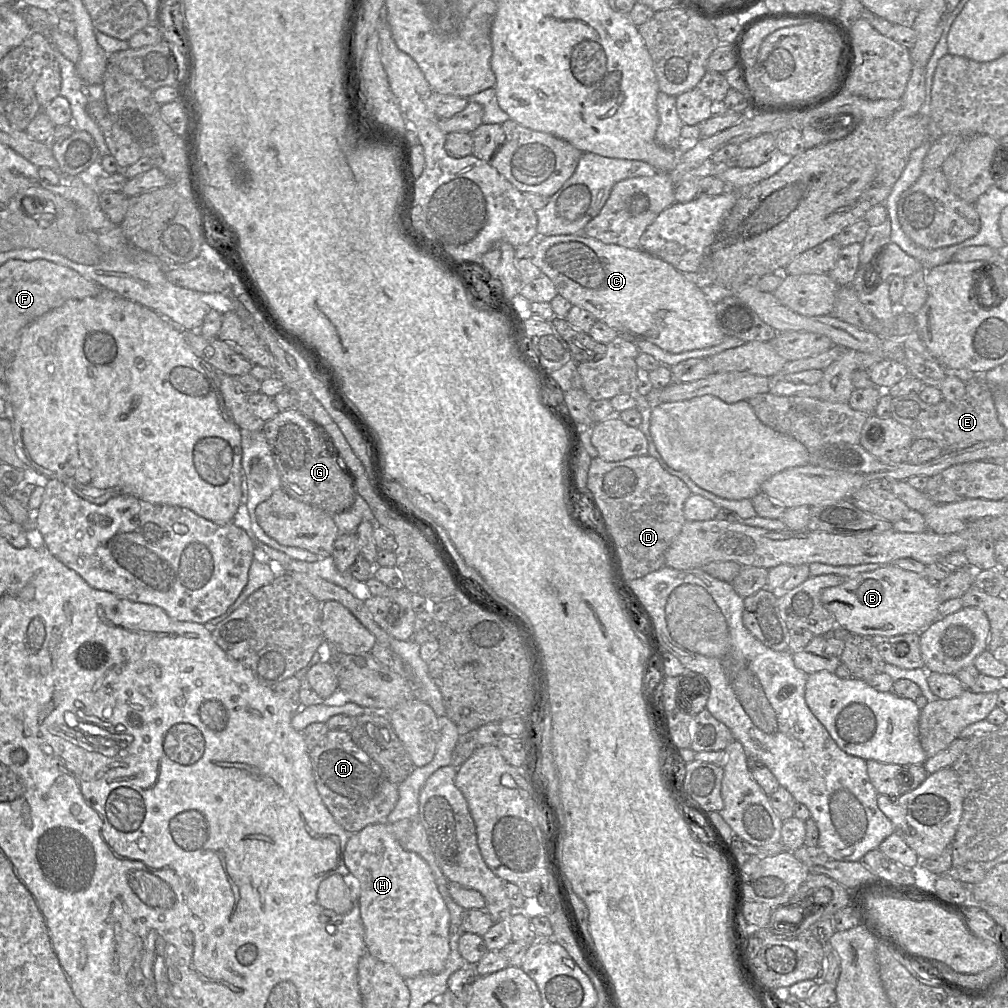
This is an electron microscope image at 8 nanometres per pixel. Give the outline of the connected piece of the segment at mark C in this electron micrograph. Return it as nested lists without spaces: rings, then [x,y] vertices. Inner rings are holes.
[[[555,235],[539,237],[534,244],[533,263],[546,275],[554,284],[558,294],[568,300],[572,305],[589,311],[596,319],[615,329],[619,334],[627,334],[637,340],[644,340],[653,343],[664,351],[677,354],[686,351],[708,348],[719,344],[725,337],[720,330],[715,304],[705,295],[705,293],[693,283],[686,275],[675,269],[671,264],[661,258],[651,255],[640,249],[630,249],[616,244],[605,244],[600,240],[582,235]]]

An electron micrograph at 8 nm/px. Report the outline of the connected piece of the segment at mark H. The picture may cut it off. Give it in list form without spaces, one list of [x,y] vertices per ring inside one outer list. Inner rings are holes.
[[[387,822],[370,824],[351,834],[344,860],[360,883],[367,952],[391,964],[403,978],[440,973],[450,953],[450,913],[427,862],[405,850]]]

